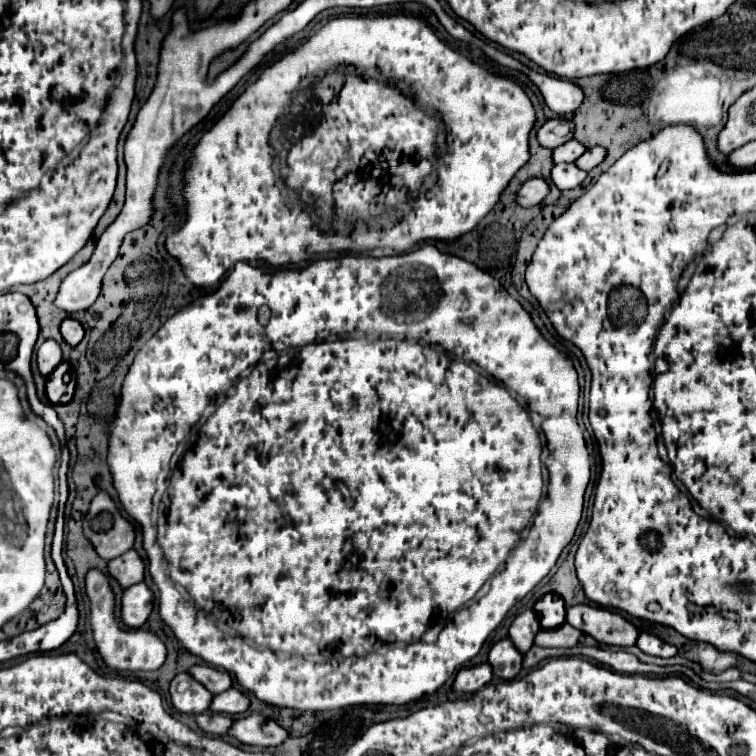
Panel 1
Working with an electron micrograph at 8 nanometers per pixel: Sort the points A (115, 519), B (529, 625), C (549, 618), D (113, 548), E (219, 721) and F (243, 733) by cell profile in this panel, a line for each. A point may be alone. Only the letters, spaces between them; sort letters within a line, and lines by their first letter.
A D
B
C
E
F

